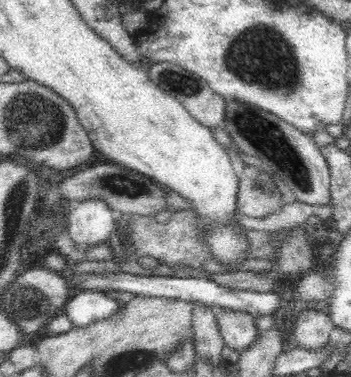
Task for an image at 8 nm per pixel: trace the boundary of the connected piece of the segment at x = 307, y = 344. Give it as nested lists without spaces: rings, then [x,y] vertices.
[[[302,310],[294,330],[297,348],[317,353],[326,346],[330,332],[334,328],[335,325],[330,316],[316,310]]]

